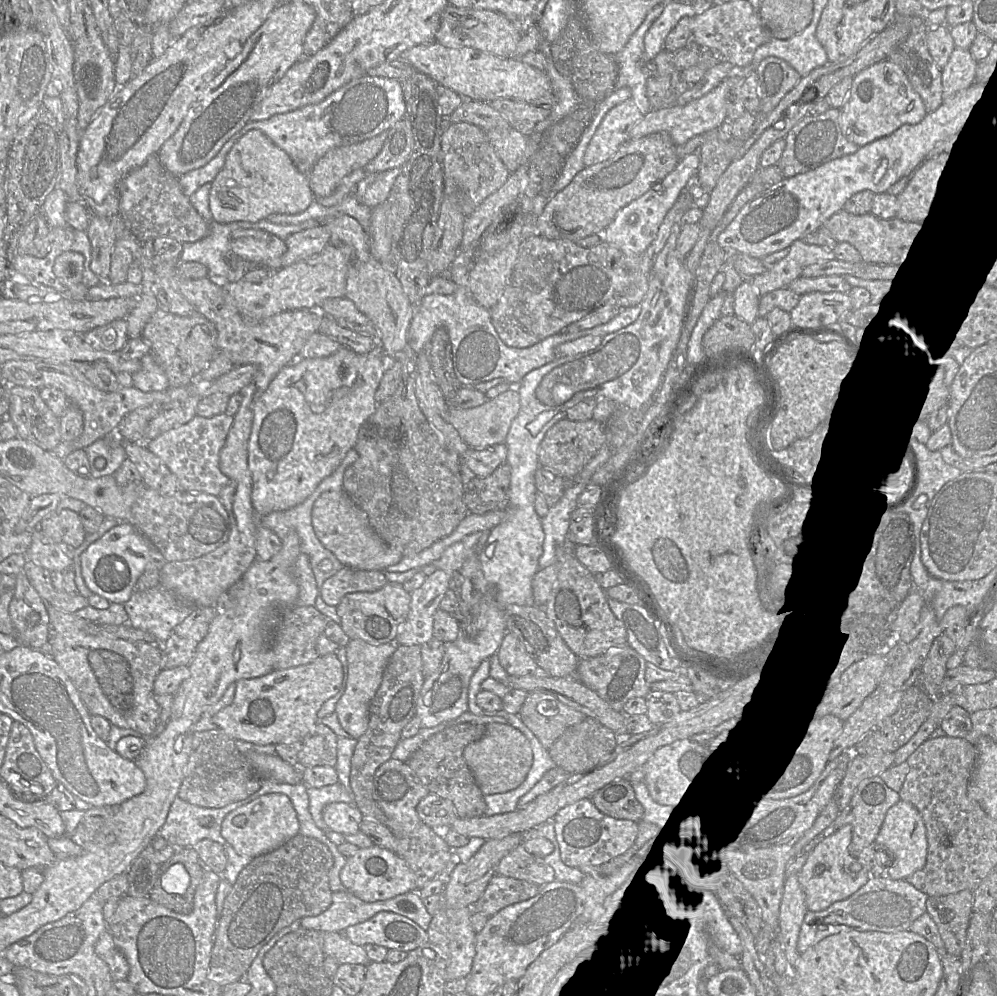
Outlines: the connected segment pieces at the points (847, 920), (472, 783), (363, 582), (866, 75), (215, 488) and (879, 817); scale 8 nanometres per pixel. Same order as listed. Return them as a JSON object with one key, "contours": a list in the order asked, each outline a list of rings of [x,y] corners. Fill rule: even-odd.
{"contours":[[[[887,876],[870,877],[865,885],[847,899],[835,902],[820,912],[806,912],[797,942],[798,952],[800,954],[803,953],[825,937],[850,930],[879,931],[885,933],[909,931],[912,923],[926,912],[928,897],[906,880],[893,880]]],[[[466,722],[452,725],[424,741],[406,762],[430,793],[453,803],[459,818],[480,817],[486,810],[484,795],[463,757],[466,746],[480,740],[485,732],[483,724]]],[[[343,567],[324,581],[319,596],[330,605],[337,607],[343,596],[354,592],[375,592],[388,582],[380,570],[359,570]]],[[[885,59],[853,77],[846,100],[840,107],[839,125],[842,135],[862,147],[888,136],[904,124],[918,124],[928,113],[921,97],[913,89],[903,70]]],[[[226,412],[210,418],[195,415],[188,423],[146,441],[145,445],[175,475],[181,491],[218,496],[228,483],[219,467],[219,455],[233,422],[234,417]]],[[[879,776],[864,779],[857,786],[848,805],[840,811],[829,829],[830,831],[835,831],[847,824],[852,826],[849,853],[858,860],[862,850],[875,841],[889,808],[899,800],[899,793],[890,789]]]]}

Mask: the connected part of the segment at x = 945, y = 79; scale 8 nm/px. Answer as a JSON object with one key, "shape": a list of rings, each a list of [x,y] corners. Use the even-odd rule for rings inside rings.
{"shape":[[[955,47],[942,68],[943,100],[969,87],[977,79],[978,61],[970,50]]]}

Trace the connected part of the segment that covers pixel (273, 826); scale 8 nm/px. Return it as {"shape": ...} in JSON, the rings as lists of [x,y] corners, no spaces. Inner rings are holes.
{"shape":[[[281,793],[262,795],[230,812],[224,819],[221,834],[239,855],[257,857],[271,852],[299,834],[297,812],[290,798]]]}

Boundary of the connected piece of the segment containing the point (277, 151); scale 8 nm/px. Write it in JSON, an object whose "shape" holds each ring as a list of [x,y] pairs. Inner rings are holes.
{"shape":[[[260,130],[244,134],[229,151],[222,170],[211,182],[209,207],[216,223],[258,222],[271,214],[298,214],[315,200],[309,184],[309,176],[301,173],[288,154],[275,145]]]}

